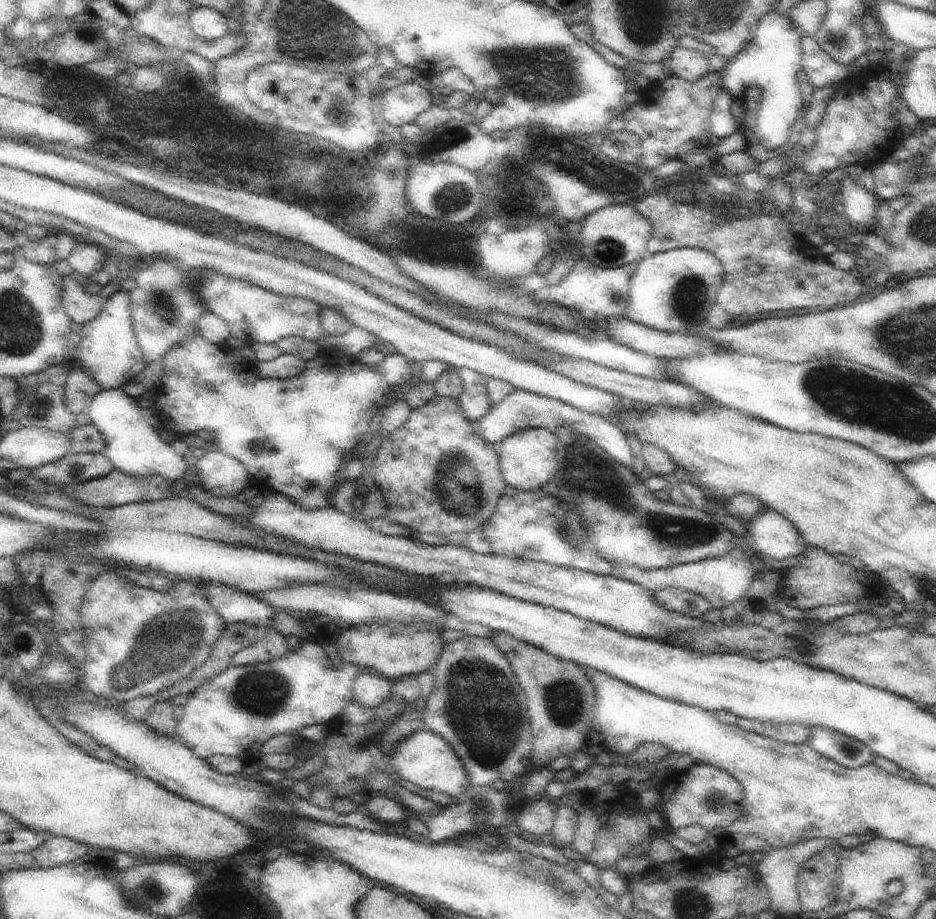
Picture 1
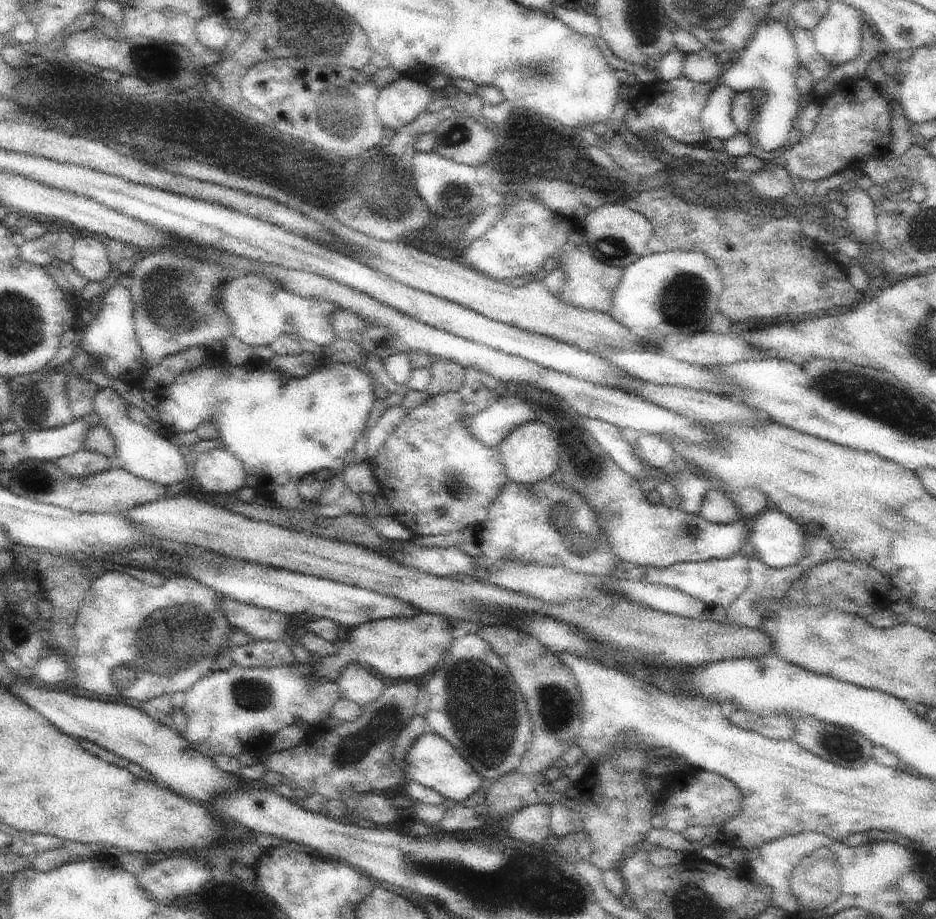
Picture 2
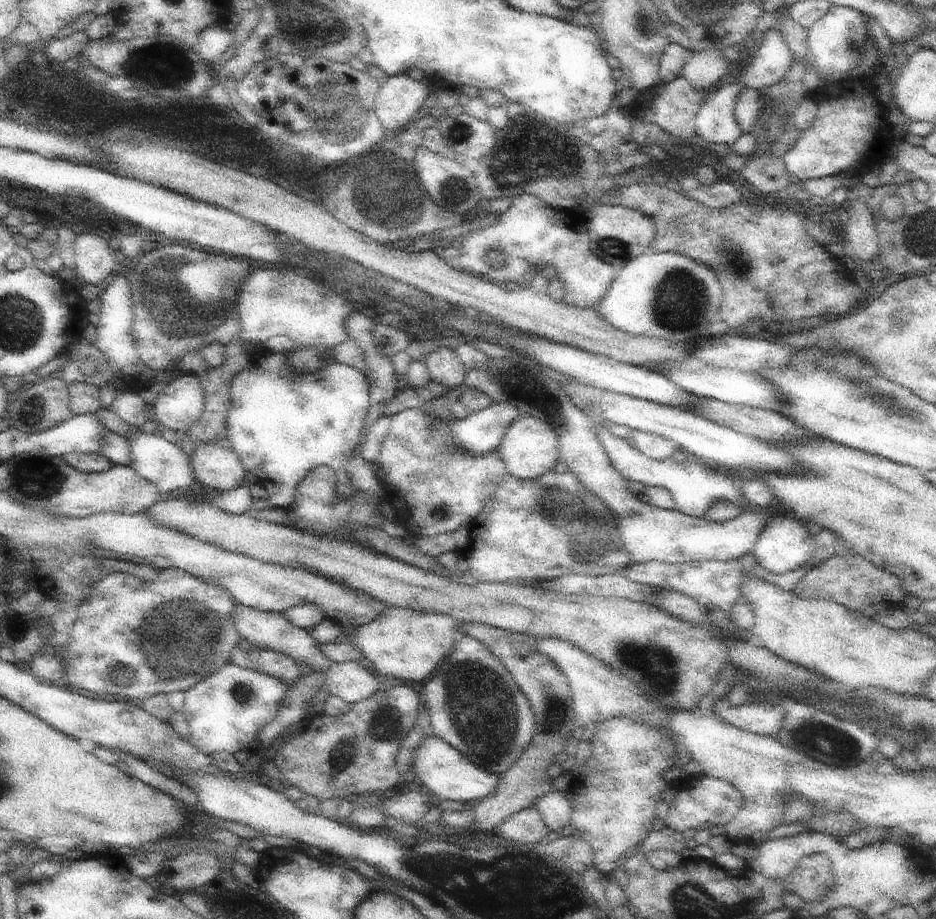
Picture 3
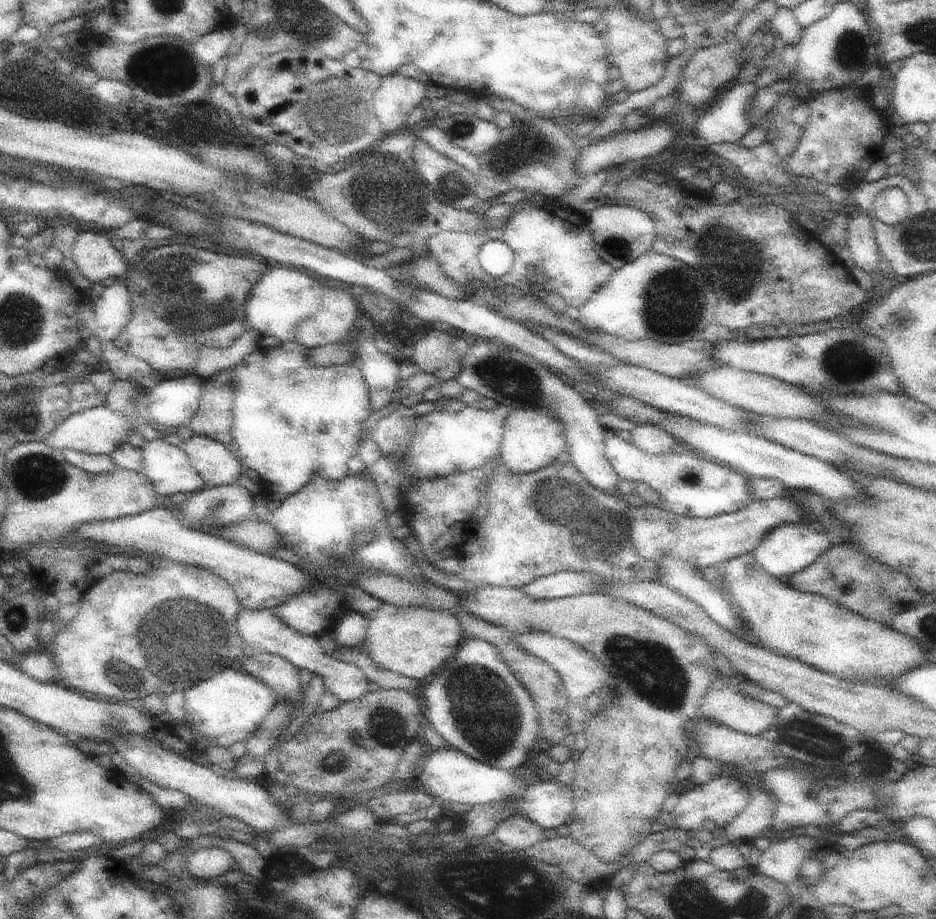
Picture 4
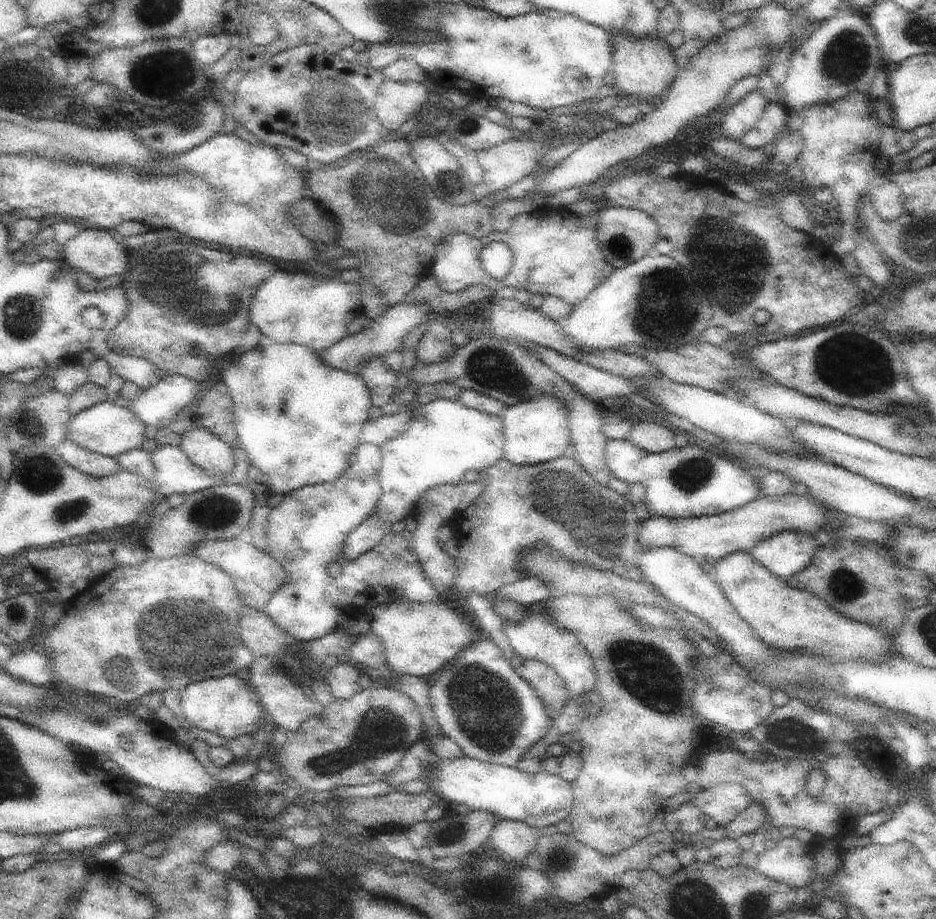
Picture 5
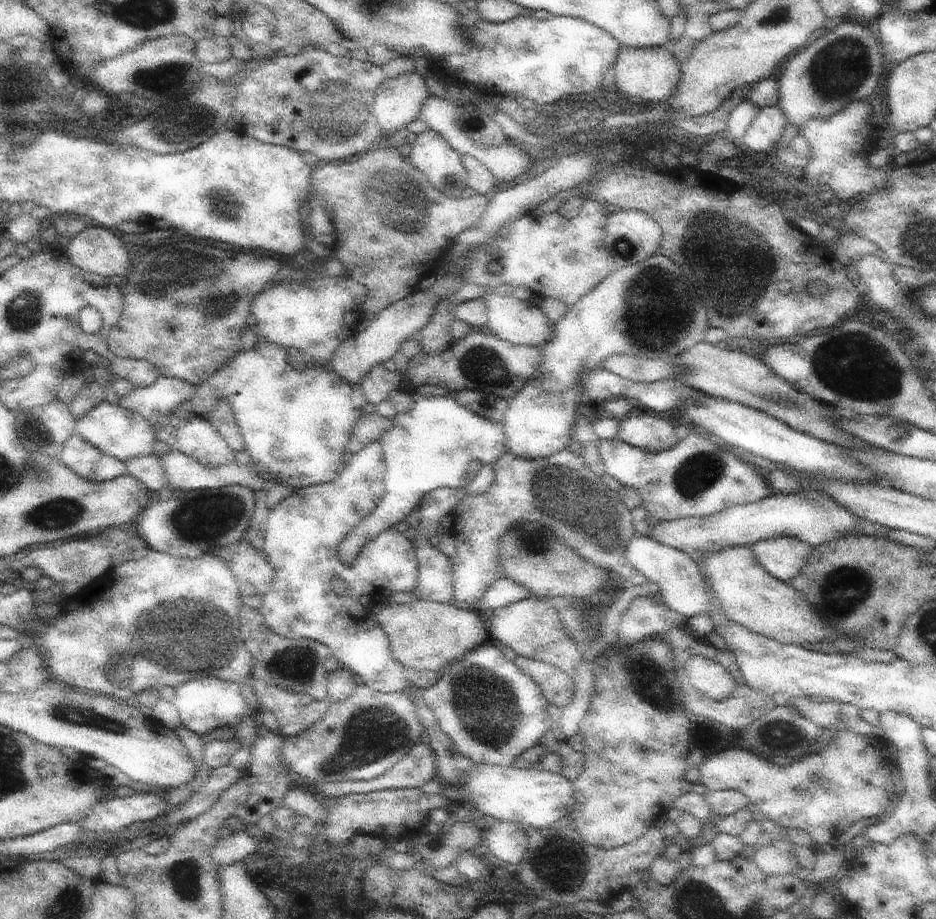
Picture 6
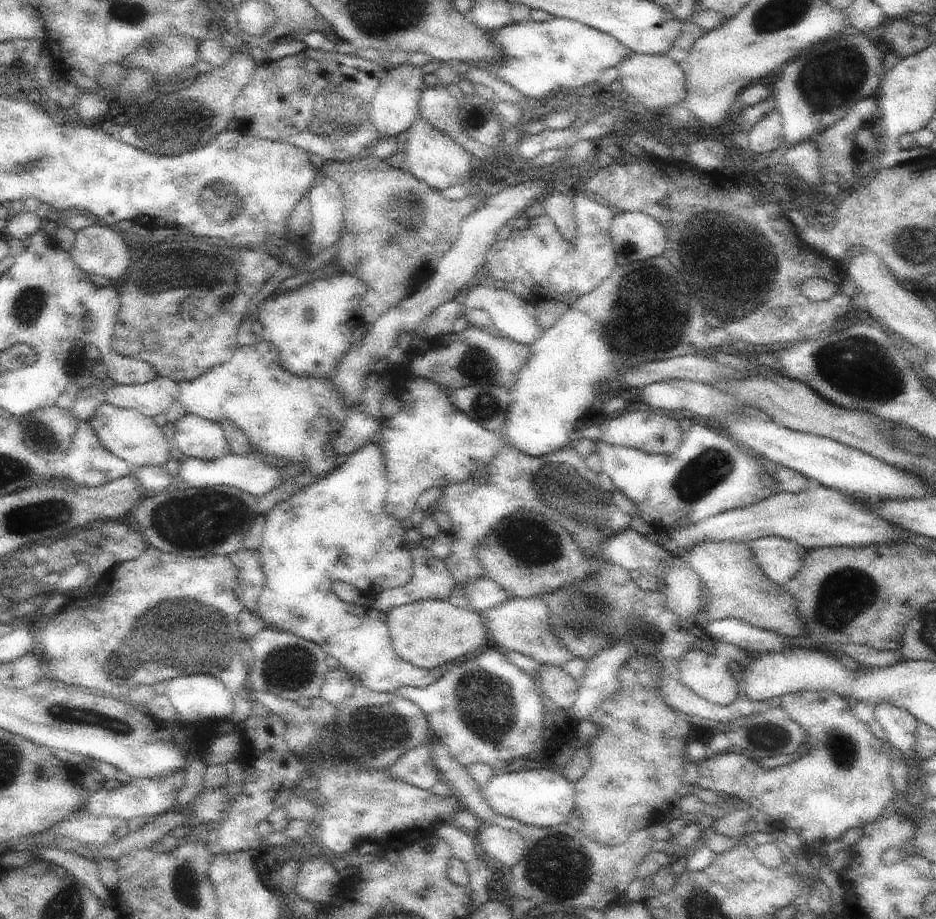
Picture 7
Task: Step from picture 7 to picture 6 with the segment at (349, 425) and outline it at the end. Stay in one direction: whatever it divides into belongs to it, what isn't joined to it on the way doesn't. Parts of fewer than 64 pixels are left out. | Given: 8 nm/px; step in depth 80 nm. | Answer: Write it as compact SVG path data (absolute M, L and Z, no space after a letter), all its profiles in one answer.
M366 413L359 418L355 426L355 433L348 445L349 456L362 450L364 445L379 442L387 430L393 425L393 420L376 413Z

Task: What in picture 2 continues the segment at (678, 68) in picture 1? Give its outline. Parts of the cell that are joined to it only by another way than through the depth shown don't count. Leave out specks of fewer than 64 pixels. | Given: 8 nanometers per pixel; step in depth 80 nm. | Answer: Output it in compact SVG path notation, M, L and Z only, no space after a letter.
M710 49L690 51L685 56L685 68L682 76L699 83L710 82L722 78L725 66L720 64Z

